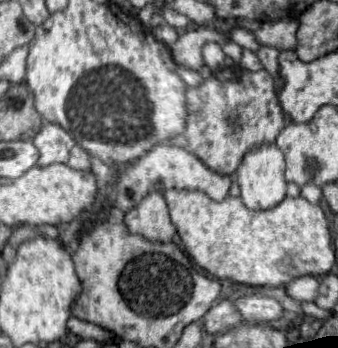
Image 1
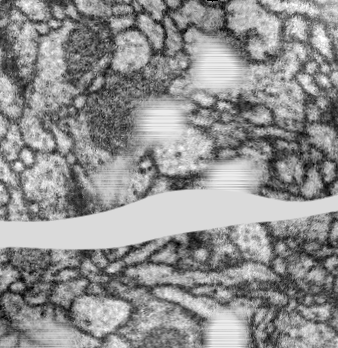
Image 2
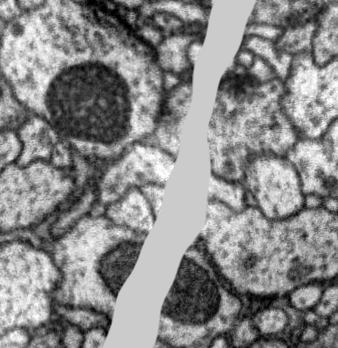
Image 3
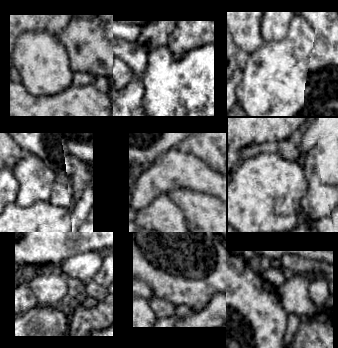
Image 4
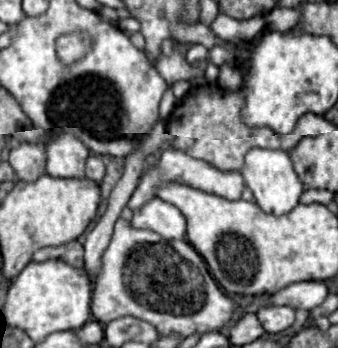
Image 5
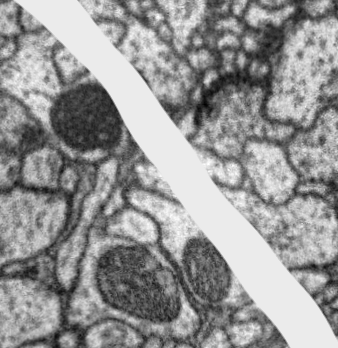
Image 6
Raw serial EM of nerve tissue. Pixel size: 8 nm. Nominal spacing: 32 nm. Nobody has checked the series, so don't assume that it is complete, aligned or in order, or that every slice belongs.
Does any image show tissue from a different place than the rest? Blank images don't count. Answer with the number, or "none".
2

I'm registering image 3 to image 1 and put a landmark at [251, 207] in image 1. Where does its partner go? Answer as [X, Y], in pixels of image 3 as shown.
[270, 216]

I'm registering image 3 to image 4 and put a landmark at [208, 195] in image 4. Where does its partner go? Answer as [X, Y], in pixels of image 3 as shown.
[216, 201]

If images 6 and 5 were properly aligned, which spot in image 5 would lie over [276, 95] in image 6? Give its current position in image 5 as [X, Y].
[250, 103]

